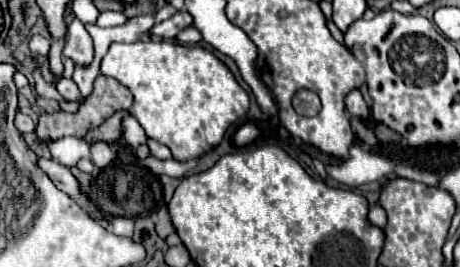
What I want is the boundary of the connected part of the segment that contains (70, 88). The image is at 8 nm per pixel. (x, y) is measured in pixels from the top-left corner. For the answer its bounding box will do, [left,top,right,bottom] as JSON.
[55,78,81,102]

